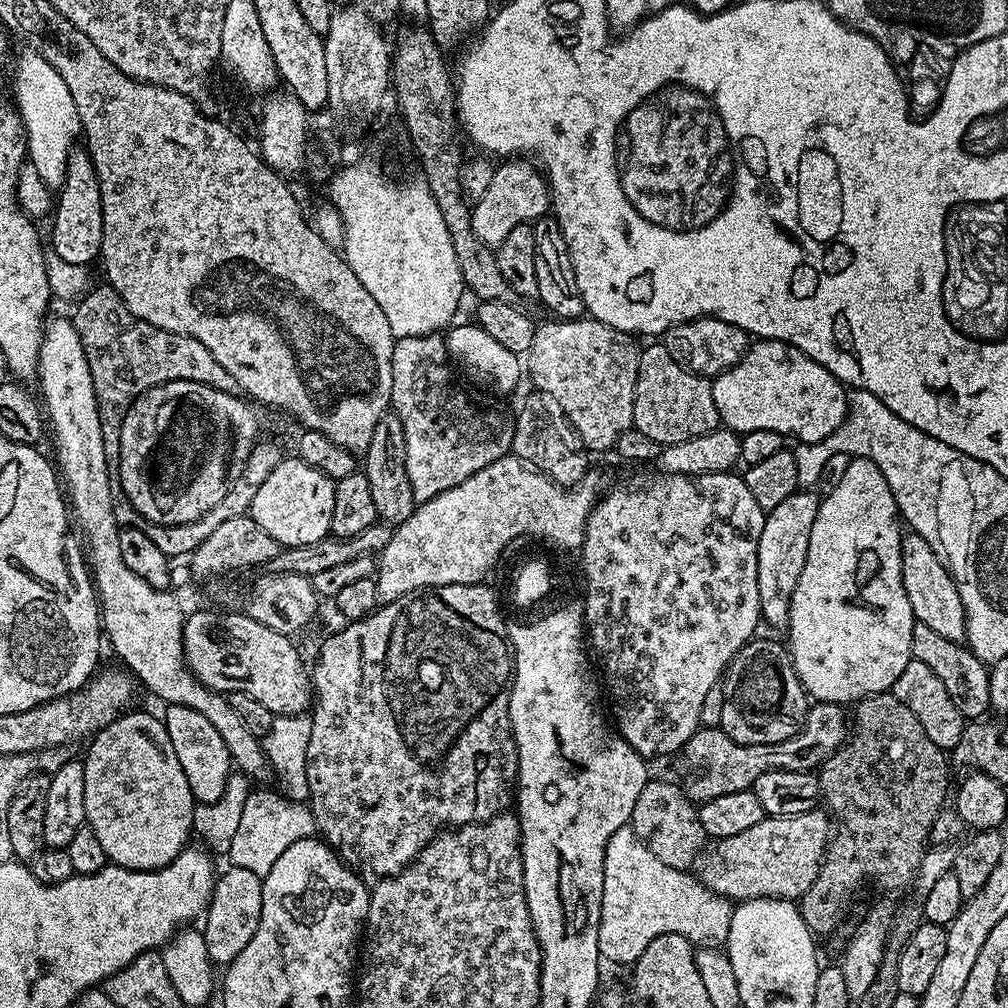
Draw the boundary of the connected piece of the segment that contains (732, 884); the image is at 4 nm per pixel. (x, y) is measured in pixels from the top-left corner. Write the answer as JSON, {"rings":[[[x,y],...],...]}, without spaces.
{"rings":[[[817,810],[815,812],[807,812],[806,814],[790,814],[789,816],[765,816],[762,822],[758,822],[758,826],[750,826],[750,830],[742,830],[742,834],[734,834],[730,838],[726,838],[724,841],[730,842],[730,848],[716,848],[714,847],[714,864],[716,864],[716,858],[722,860],[722,866],[724,866],[724,872],[728,874],[728,892],[726,899],[739,902],[741,900],[753,900],[759,896],[769,896],[775,900],[791,900],[793,902],[807,897],[810,886],[814,882],[814,878],[820,872],[820,866],[824,862],[824,853],[828,850],[828,841],[830,839],[830,828],[828,832],[828,820],[830,824],[830,816],[827,811]]]}

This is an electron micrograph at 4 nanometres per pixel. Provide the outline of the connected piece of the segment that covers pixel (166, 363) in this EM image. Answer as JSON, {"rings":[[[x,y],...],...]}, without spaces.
{"rings":[[[93,287],[75,305],[74,323],[78,338],[82,338],[82,350],[90,366],[90,378],[94,382],[96,405],[100,411],[102,442],[110,458],[120,454],[120,423],[126,418],[128,408],[144,392],[157,388],[171,380],[189,380],[233,394],[241,391],[238,382],[194,338],[180,332],[167,332],[139,320],[130,314],[128,307],[113,288]]]}

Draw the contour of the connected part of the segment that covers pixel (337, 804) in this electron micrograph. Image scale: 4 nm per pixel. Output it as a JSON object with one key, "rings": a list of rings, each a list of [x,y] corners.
{"rings":[[[484,582],[451,584],[441,588],[407,592],[402,598],[377,607],[376,611],[364,620],[345,623],[341,632],[326,637],[320,644],[316,665],[311,665],[310,679],[314,689],[314,703],[310,708],[310,742],[306,746],[308,800],[316,819],[317,833],[345,865],[361,877],[396,876],[420,855],[422,849],[445,826],[481,824],[484,820],[500,815],[513,803],[514,789],[520,774],[520,759],[516,753],[516,739],[508,713],[514,675],[514,653],[512,641],[508,638],[509,625],[504,624],[500,604],[496,601],[496,592],[486,585]]]}

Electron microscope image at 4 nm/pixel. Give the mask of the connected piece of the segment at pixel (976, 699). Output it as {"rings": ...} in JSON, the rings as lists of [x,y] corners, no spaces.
{"rings":[[[916,623],[912,631],[912,659],[926,662],[938,678],[942,678],[942,686],[950,693],[954,706],[964,715],[965,721],[975,722],[989,715],[992,703],[990,702],[990,672],[972,649],[961,641],[942,638],[942,634],[934,634],[930,626]]]}

